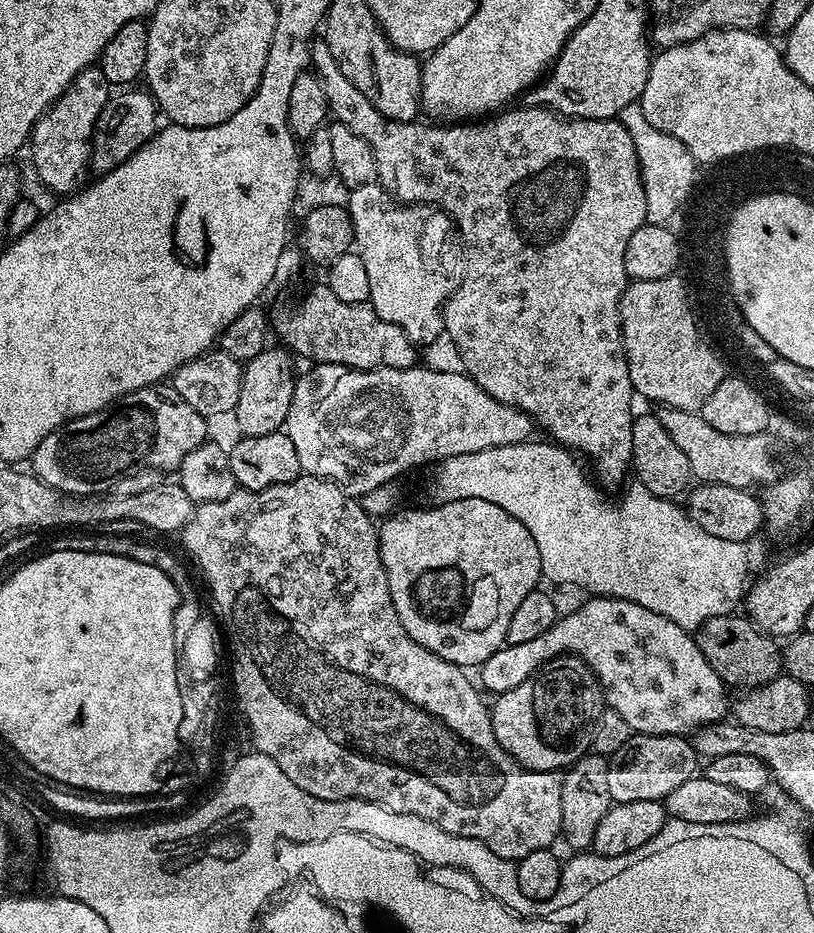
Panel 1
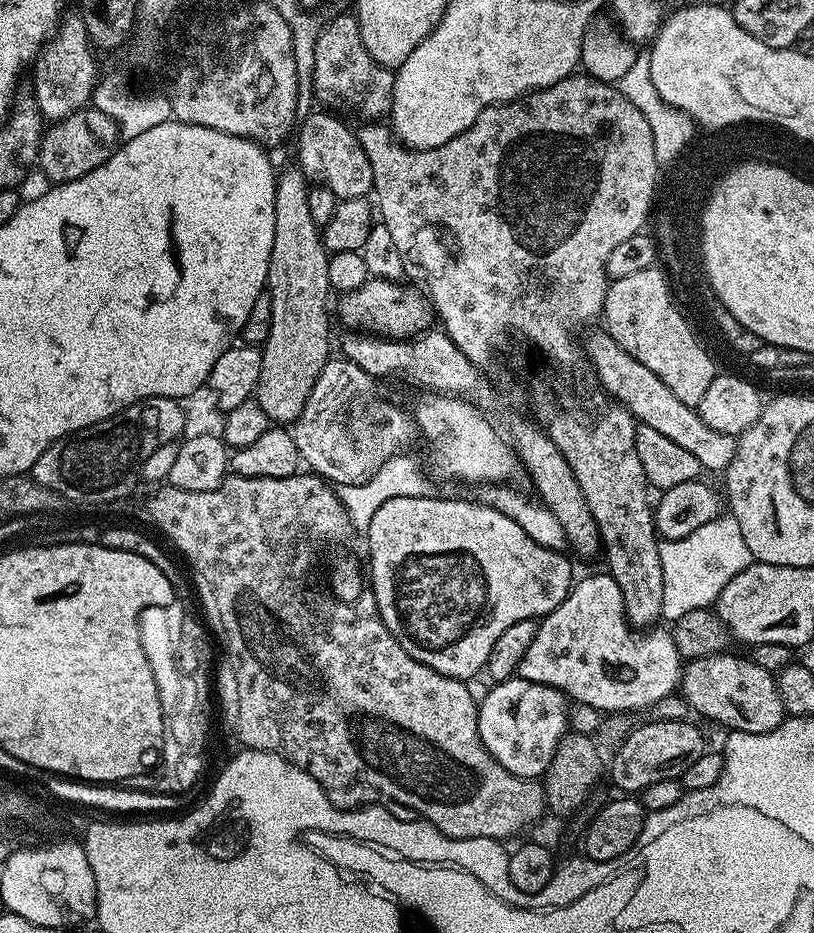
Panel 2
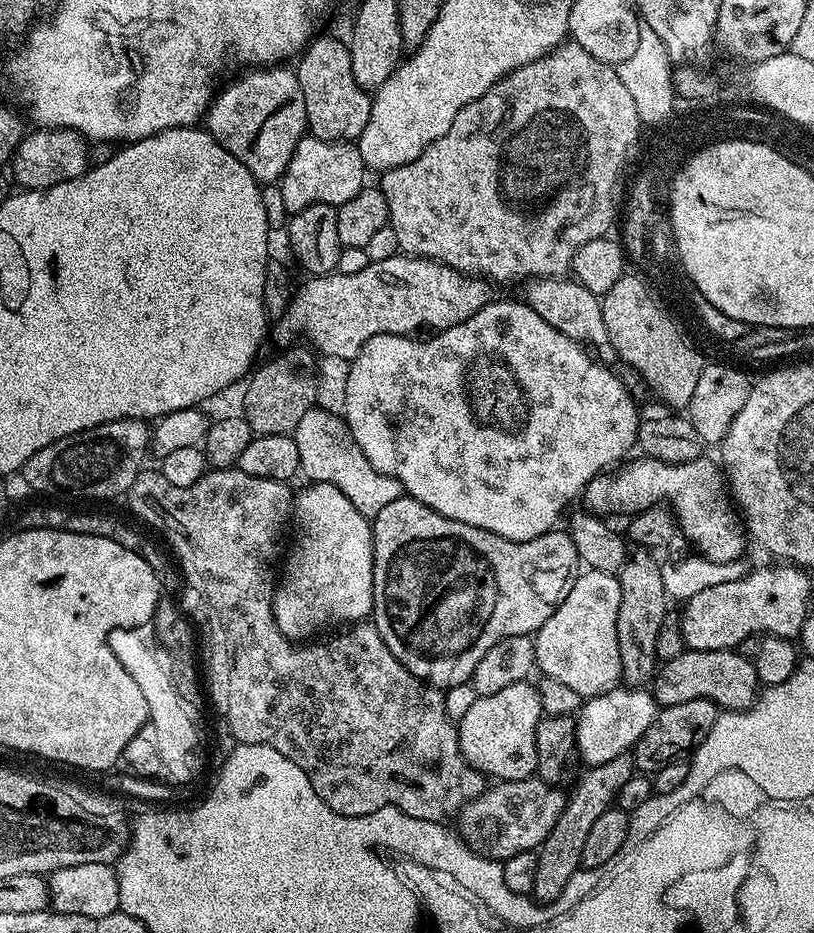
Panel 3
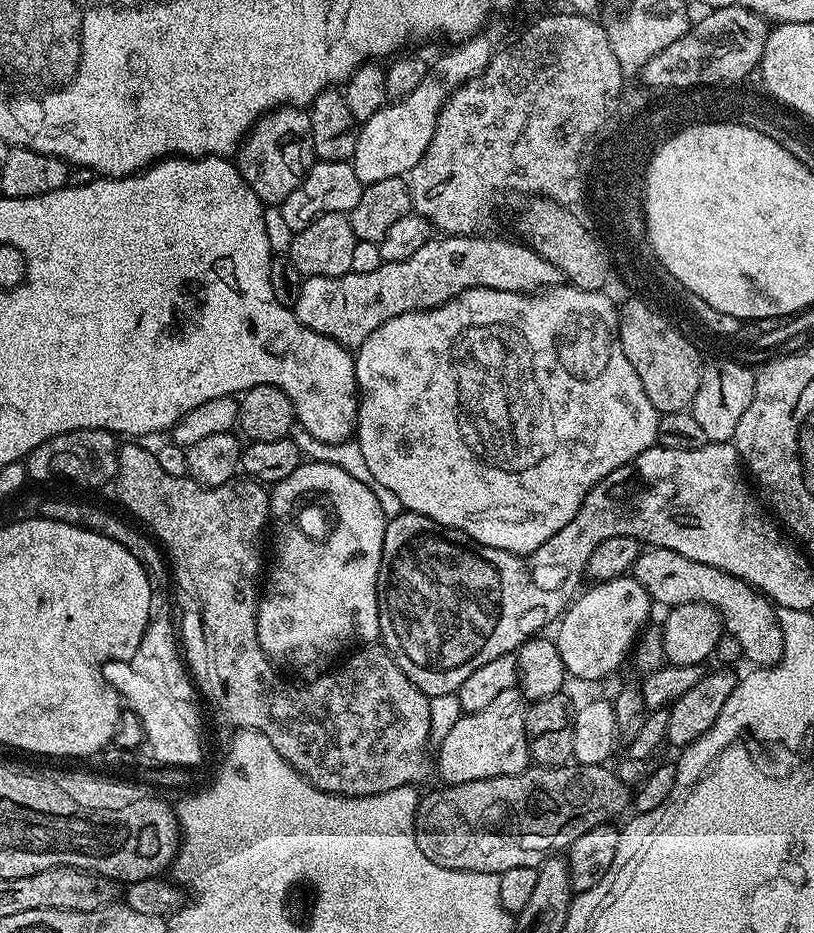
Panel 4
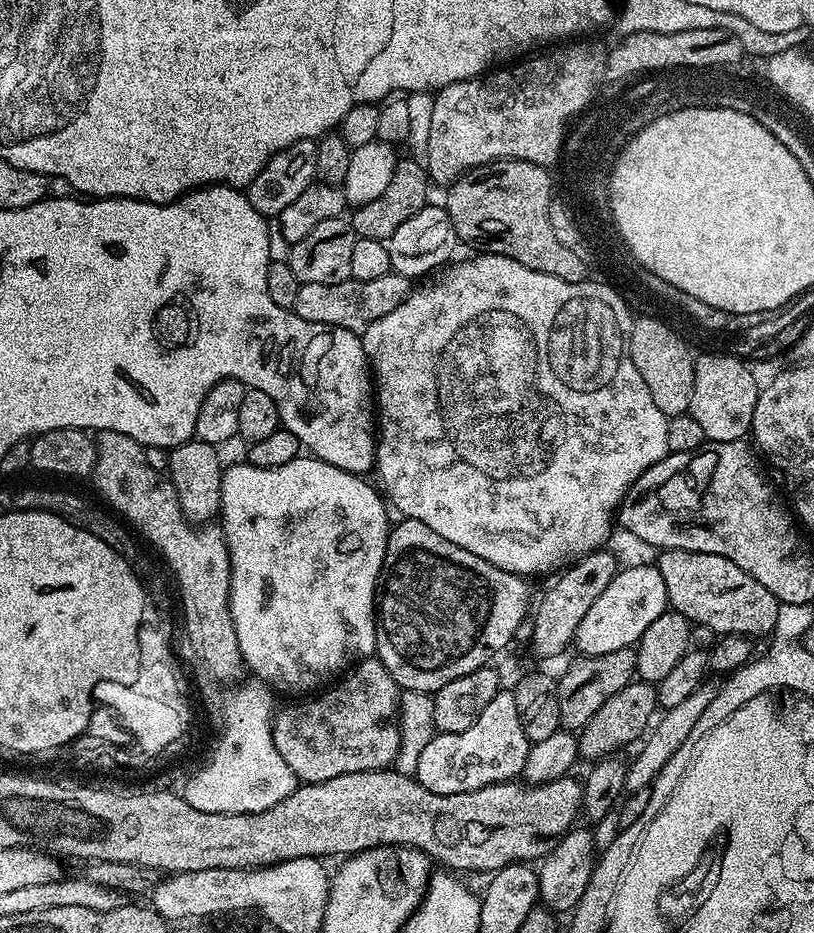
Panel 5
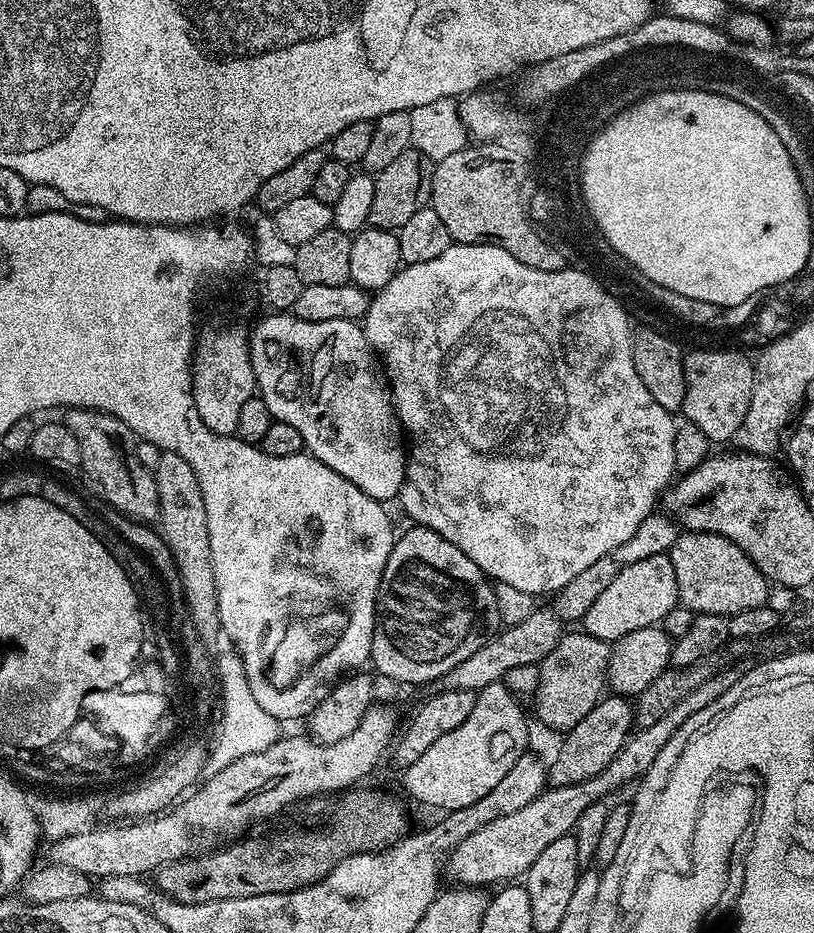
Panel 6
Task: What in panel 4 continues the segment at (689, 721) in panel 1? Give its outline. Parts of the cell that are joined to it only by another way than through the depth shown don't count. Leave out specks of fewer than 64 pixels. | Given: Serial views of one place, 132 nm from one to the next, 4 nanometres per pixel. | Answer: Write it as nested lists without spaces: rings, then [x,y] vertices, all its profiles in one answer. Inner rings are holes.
[[[631,574],[602,580],[588,587],[592,588],[585,587],[561,615],[560,629],[554,633],[554,639],[569,677],[600,680],[610,675],[623,660],[625,663],[629,659],[642,629],[649,623],[648,611],[654,608],[654,601]]]

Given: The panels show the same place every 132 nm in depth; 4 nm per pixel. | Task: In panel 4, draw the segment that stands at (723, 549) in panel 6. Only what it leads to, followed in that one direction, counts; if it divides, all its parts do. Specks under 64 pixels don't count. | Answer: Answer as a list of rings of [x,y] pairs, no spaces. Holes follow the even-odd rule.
[[[645,547],[630,569],[631,576],[648,591],[657,605],[705,604],[720,615],[724,632],[738,638],[743,659],[757,668],[772,668],[782,658],[784,639],[778,622],[775,604],[757,588],[751,588],[745,580],[729,572],[706,566],[706,562],[694,562],[694,558],[682,558],[674,550]]]

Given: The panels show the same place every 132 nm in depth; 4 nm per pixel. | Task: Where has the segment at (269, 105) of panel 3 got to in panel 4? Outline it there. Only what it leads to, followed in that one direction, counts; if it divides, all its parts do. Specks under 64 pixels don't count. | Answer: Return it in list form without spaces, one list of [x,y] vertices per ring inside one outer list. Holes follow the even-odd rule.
[[[285,106],[264,113],[244,137],[234,156],[242,178],[265,206],[279,206],[306,178],[316,155],[312,141],[312,117],[305,109]]]

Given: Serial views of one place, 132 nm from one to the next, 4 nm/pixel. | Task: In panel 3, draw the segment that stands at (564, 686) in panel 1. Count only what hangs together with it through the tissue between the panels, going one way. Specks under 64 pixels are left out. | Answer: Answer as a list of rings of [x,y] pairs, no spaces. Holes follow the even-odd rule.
[[[535,683],[515,684],[498,690],[498,694],[476,696],[470,710],[458,722],[460,749],[466,762],[485,777],[497,781],[535,777],[538,762],[536,731],[540,719],[540,694]]]

